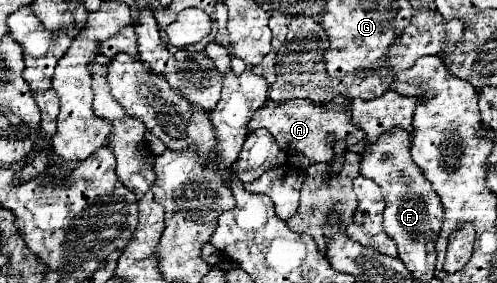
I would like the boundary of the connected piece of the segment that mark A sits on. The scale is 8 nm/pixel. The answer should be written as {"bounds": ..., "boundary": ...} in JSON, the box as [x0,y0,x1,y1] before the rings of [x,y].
{"bounds":[248,99,365,163],"boundary":[[[293,99],[287,103],[267,103],[258,109],[251,119],[248,131],[255,131],[257,127],[265,127],[277,141],[279,149],[293,155],[303,153],[313,163],[331,161],[333,159],[333,143],[327,143],[327,135],[335,135],[335,141],[345,139],[347,145],[355,145],[365,137],[365,131],[351,123],[351,109],[327,109],[325,103],[313,103],[309,99]]]}

